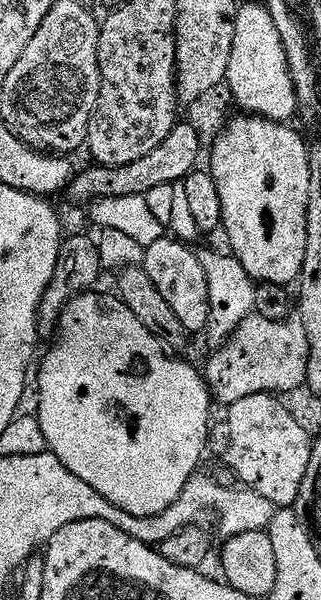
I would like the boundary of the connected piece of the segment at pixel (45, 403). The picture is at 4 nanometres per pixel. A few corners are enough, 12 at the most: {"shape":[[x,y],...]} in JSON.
{"shape":[[116,295],[65,308],[48,452],[127,515],[183,495],[215,402]]}

